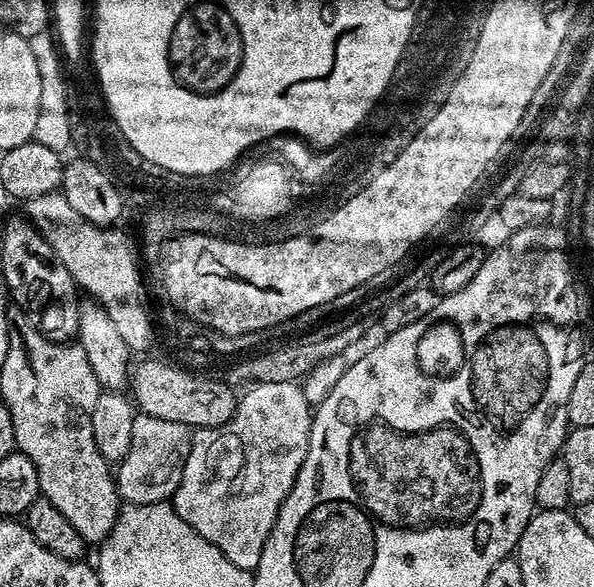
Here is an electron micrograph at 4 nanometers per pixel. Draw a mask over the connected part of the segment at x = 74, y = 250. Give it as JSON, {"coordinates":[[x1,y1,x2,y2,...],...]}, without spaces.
{"coordinates":[[61,190,44,193,44,197,25,200,24,207,26,207,24,215,30,225,43,235,44,241,67,267,77,286,83,292,86,290,90,294,87,296,93,302,100,304,108,313,108,317,112,317,112,321,116,321,116,330,120,332,120,337,124,337,124,345,128,345,134,353,148,350,150,342,154,339,156,327,154,323,150,324,150,315,146,312,146,291,142,288,142,275,134,264,134,251,130,248,129,237,124,232,118,231,117,226,98,227,80,217,80,214,69,205]]}

